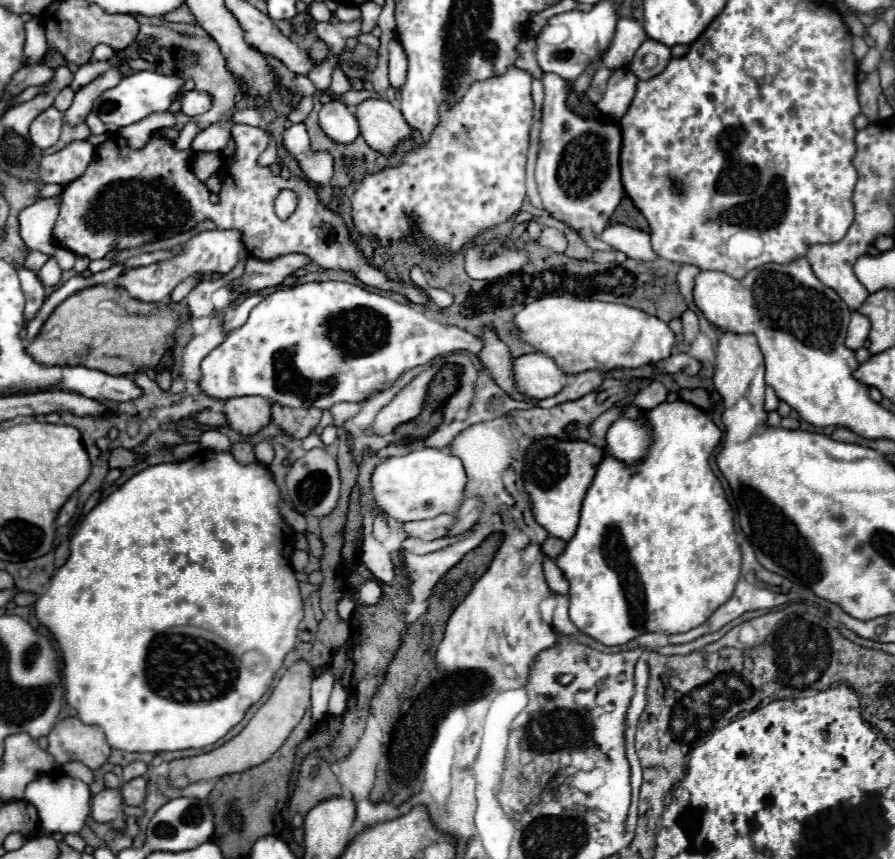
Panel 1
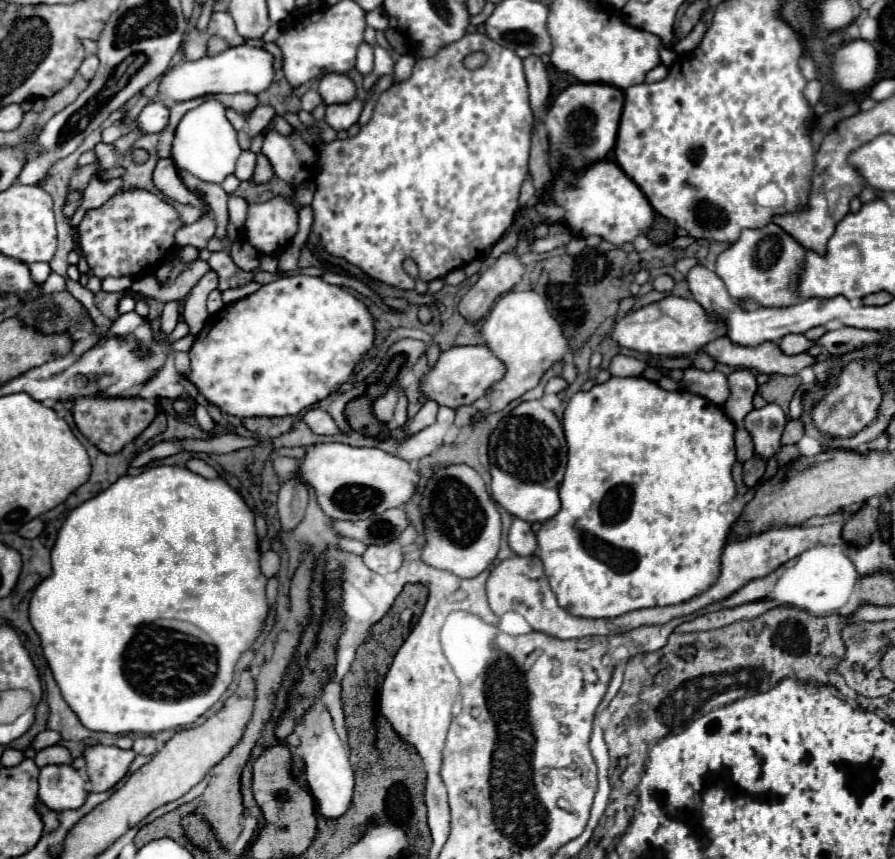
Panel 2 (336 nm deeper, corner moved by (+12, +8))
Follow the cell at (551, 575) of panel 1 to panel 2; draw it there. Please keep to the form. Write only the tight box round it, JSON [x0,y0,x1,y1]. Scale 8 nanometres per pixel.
[508,518,536,556]

